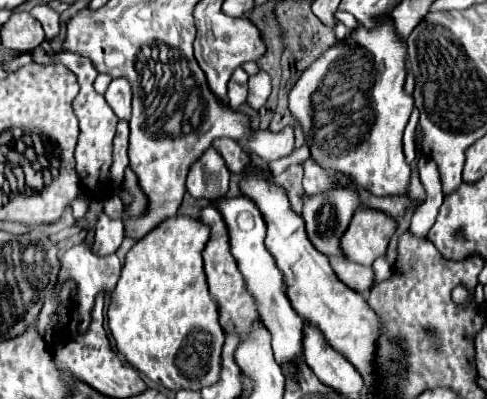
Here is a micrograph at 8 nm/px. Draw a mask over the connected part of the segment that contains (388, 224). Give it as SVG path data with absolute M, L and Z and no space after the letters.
M359 208L339 240L341 250L347 260L371 266L379 256L385 256L395 228L397 222L387 214Z

